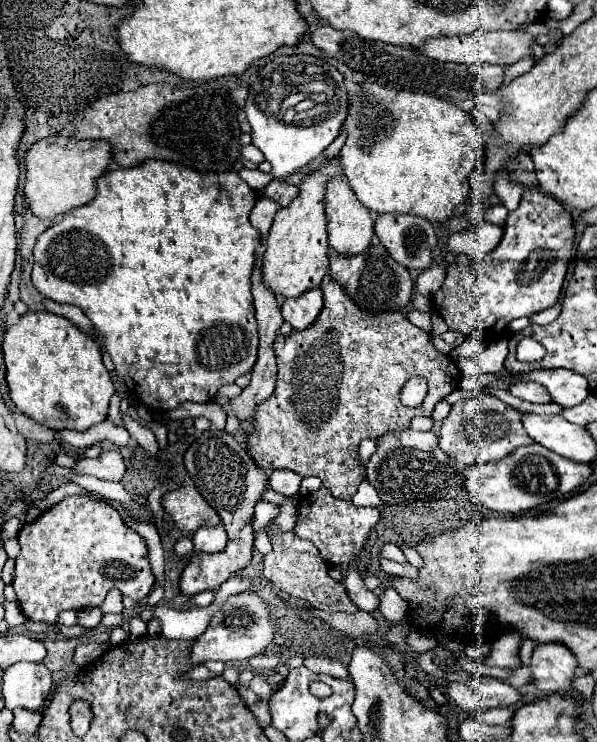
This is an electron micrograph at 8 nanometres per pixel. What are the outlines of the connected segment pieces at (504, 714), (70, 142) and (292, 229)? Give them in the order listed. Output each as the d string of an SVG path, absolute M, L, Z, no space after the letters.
M490 709L486 713L476 713L472 717L478 717L478 719L484 719L488 725L504 725L508 723L508 719L512 717L512 711L510 709Z
M50 135L30 147L26 153L26 183L24 195L32 213L44 221L86 205L94 199L96 179L108 173L114 151L104 139L74 139L72 135Z
M332 159L324 163L320 169L306 175L298 185L298 197L288 205L278 209L274 217L274 225L270 229L266 251L264 251L264 281L276 293L284 297L298 297L314 287L320 287L322 279L330 269L330 245L328 245L328 229L326 229L326 211L324 211L324 191L330 179L344 177L342 165Z

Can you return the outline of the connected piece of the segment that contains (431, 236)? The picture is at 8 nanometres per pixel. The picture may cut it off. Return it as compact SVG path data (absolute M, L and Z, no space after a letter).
M380 215L376 219L374 231L380 243L390 253L390 257L408 271L424 271L432 265L432 251L438 245L438 237L434 233L432 223L428 223L426 219L412 215Z

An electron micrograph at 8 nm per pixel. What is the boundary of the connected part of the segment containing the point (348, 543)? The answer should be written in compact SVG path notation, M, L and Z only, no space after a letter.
M320 487L316 493L310 493L298 501L298 521L294 533L312 541L328 565L348 565L362 553L368 535L379 519L377 509L356 507L352 501L336 499L326 487Z

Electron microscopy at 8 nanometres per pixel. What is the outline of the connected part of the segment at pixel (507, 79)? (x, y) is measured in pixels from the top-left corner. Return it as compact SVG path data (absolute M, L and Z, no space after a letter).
M532 53L526 57L523 57L517 63L507 66L504 72L503 85L507 85L515 78L528 72L533 66L534 66L534 55Z

